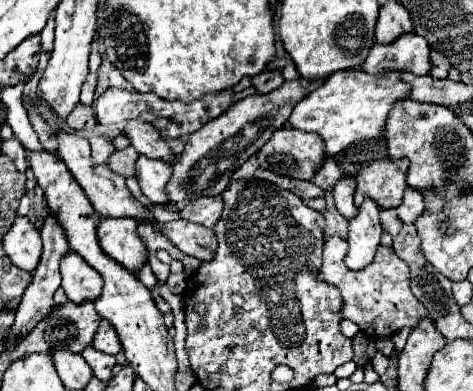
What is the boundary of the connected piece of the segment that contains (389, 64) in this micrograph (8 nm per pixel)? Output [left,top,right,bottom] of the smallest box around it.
[363,32,431,76]

